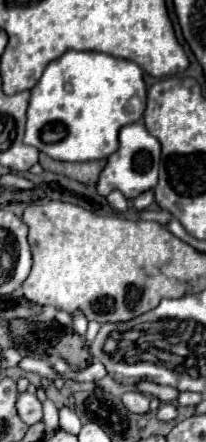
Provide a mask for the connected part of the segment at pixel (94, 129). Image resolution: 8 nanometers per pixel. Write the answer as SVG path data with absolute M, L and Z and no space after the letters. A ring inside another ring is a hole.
M66 50L60 58L52 60L38 84L30 90L30 106L26 120L24 142L36 146L40 152L48 154L54 160L64 162L86 162L86 160L104 160L118 148L118 130L124 124L138 122L146 106L146 86L142 80L142 70L130 60L122 60L102 52L78 52ZM136 100L138 108L130 108L130 102Z

